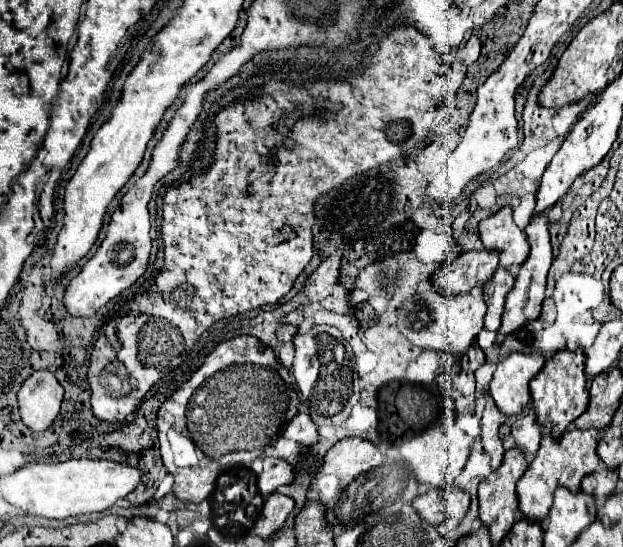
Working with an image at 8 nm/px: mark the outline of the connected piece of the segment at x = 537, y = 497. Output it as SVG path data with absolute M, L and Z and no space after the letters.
M569 429L559 439L551 439L547 433L541 439L541 447L523 473L523 477L517 481L517 495L519 495L519 509L521 513L531 521L543 521L547 517L547 511L553 503L553 493L559 485L569 487L571 491L579 491L581 479L589 475L591 471L597 471L601 465L601 459L597 455L597 429Z

